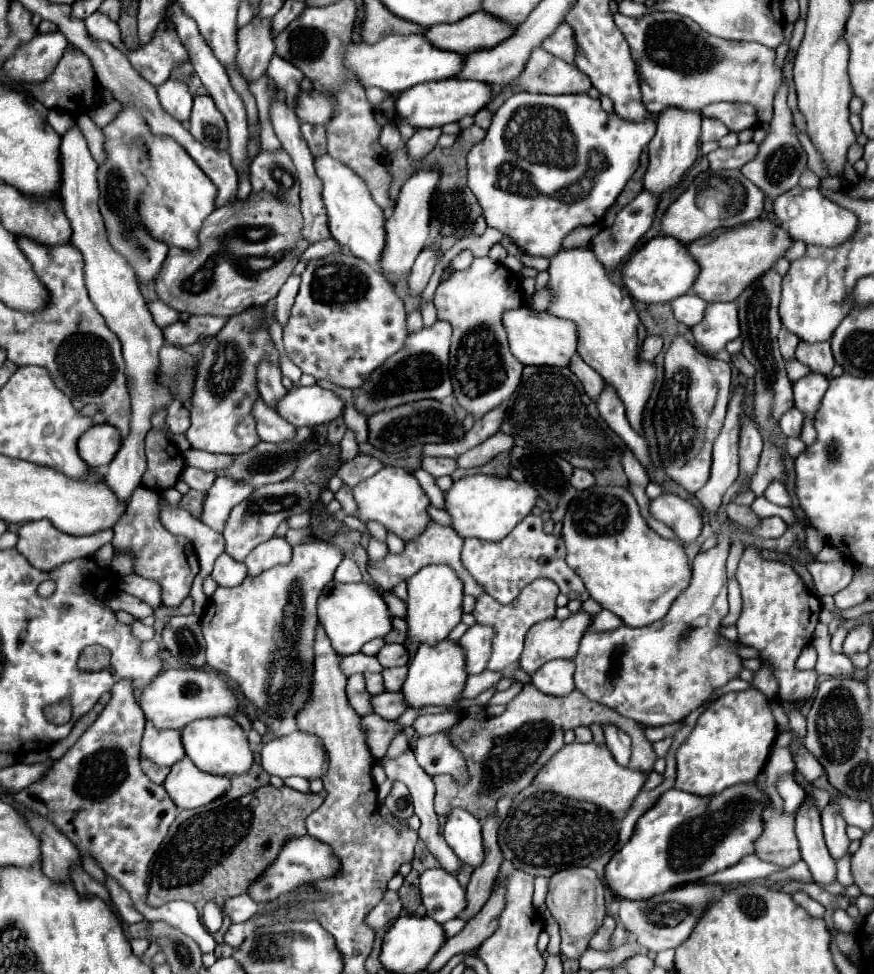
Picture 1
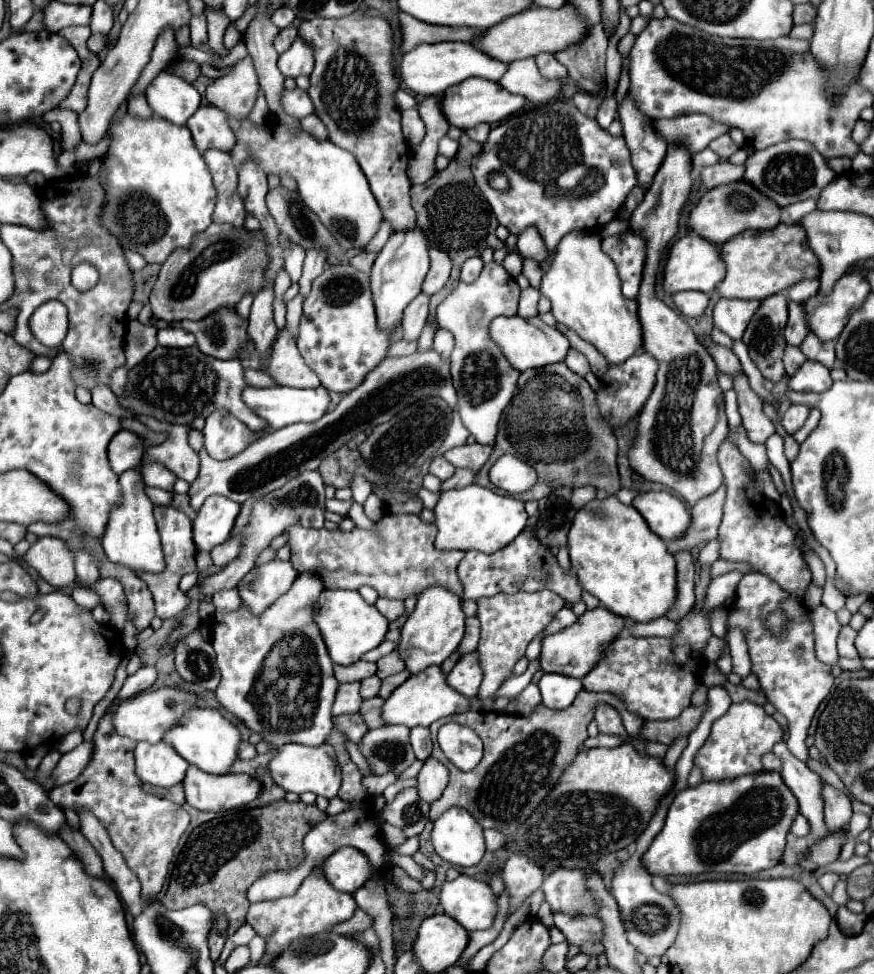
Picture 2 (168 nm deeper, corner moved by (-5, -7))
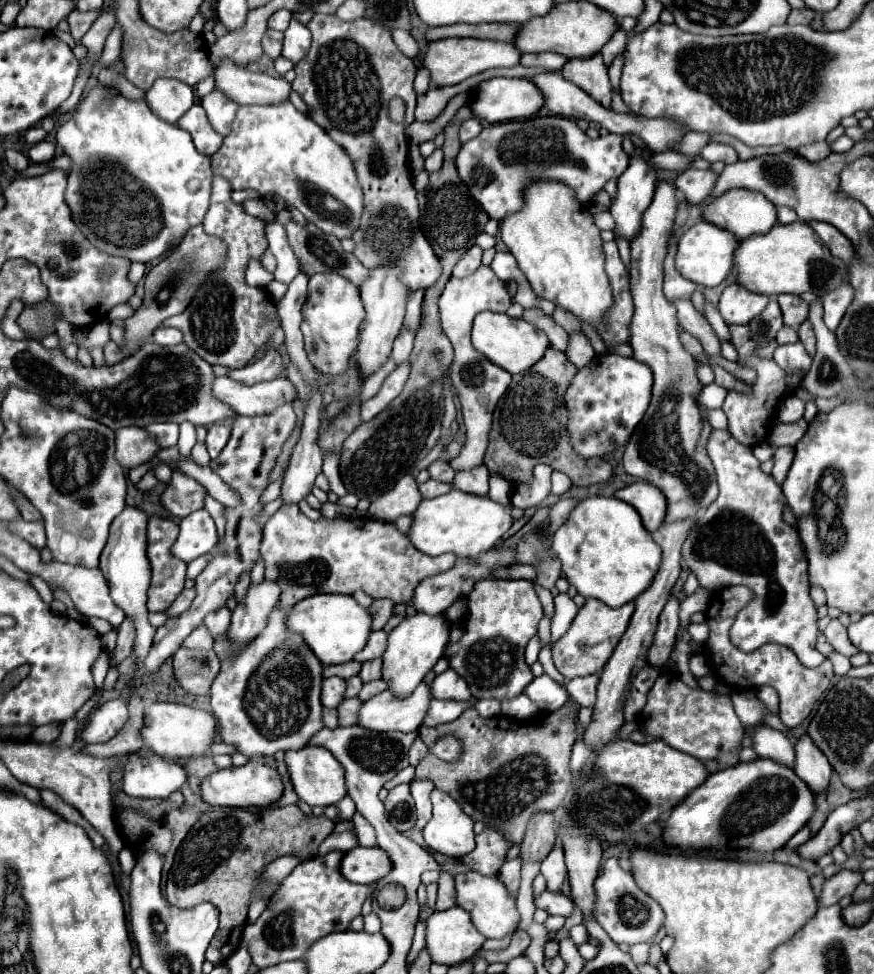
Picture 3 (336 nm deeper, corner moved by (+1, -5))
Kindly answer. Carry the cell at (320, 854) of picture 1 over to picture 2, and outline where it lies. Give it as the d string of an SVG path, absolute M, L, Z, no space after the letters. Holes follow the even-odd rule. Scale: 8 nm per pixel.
M343 847L335 851L323 863L319 863L317 869L323 871L323 877L335 889L345 893L355 893L373 875L369 859L353 847Z

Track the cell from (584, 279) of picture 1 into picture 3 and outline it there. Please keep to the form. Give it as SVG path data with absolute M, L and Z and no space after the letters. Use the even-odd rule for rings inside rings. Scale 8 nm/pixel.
M531 181L523 189L523 207L499 221L501 241L509 247L519 263L519 269L529 279L537 297L553 301L557 307L581 317L585 323L593 325L601 319L601 313L613 303L609 281L605 277L605 255L603 241L599 237L599 227L593 223L593 215L561 181Z

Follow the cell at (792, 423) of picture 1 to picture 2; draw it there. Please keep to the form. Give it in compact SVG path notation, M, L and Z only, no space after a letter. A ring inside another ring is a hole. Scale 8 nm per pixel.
M791 405L791 407L785 411L785 415L783 415L783 419L781 419L781 425L785 427L785 431L787 431L789 435L793 435L795 431L799 431L799 429L803 427L807 415L809 415L809 405Z

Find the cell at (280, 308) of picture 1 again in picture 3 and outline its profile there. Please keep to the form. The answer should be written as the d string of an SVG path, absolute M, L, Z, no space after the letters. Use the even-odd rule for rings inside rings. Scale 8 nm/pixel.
M267 351L265 357L255 361L255 365L247 365L243 369L229 369L227 377L239 381L243 385L255 385L261 381L269 381L273 377L283 375L283 359L277 351Z

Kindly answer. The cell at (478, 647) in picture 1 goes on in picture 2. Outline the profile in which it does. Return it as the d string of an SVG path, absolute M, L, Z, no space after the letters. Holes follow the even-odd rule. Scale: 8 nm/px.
M471 651L467 655L463 655L455 667L451 669L451 673L447 675L447 683L457 689L459 693L467 695L467 697L475 697L479 691L483 679L483 671L479 665L479 657L477 651Z

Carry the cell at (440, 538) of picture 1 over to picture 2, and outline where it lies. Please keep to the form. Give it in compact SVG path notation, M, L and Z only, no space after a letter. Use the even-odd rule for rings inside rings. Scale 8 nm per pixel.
M383 515L383 519L377 523L377 533L365 531L365 529L353 529L351 533L345 531L327 531L327 529L303 529L303 527L291 527L289 533L289 545L291 545L291 563L293 567L301 571L317 571L325 583L327 589L359 589L361 585L373 587L379 597L389 599L405 599L409 595L419 595L429 585L443 585L451 589L457 595L463 595L463 585L457 577L457 565L463 559L463 551L451 549L441 551L435 547L437 529L433 523L425 523L421 517L415 515Z

